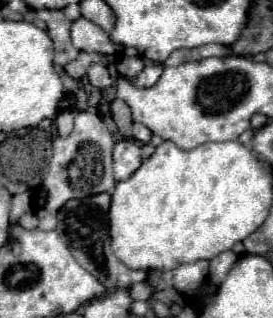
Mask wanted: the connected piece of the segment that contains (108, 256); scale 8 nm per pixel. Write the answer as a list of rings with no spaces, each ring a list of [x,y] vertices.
[[[97,194],[85,200],[71,200],[67,202],[59,212],[59,232],[67,242],[67,248],[71,250],[73,258],[89,272],[93,274],[107,290],[115,288],[129,288],[137,282],[147,280],[147,270],[131,270],[127,268],[111,250],[111,236],[109,236],[109,194]]]

